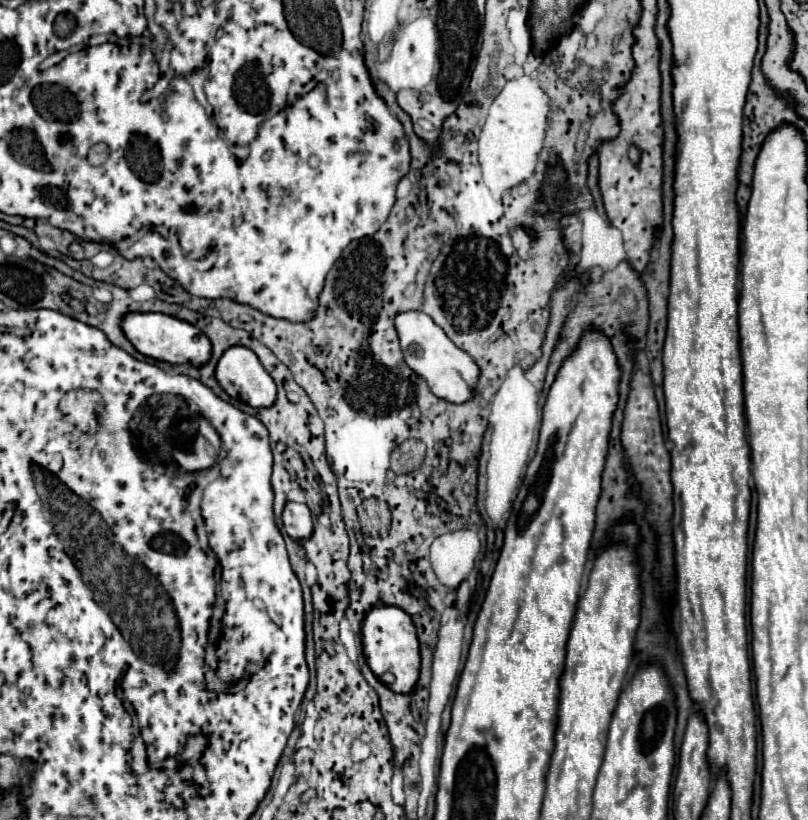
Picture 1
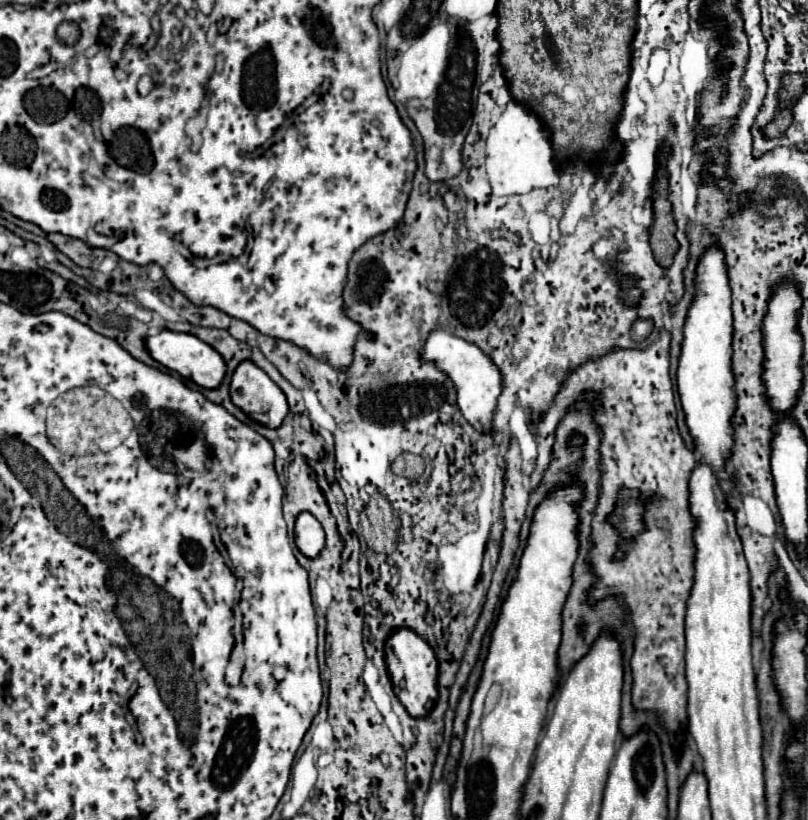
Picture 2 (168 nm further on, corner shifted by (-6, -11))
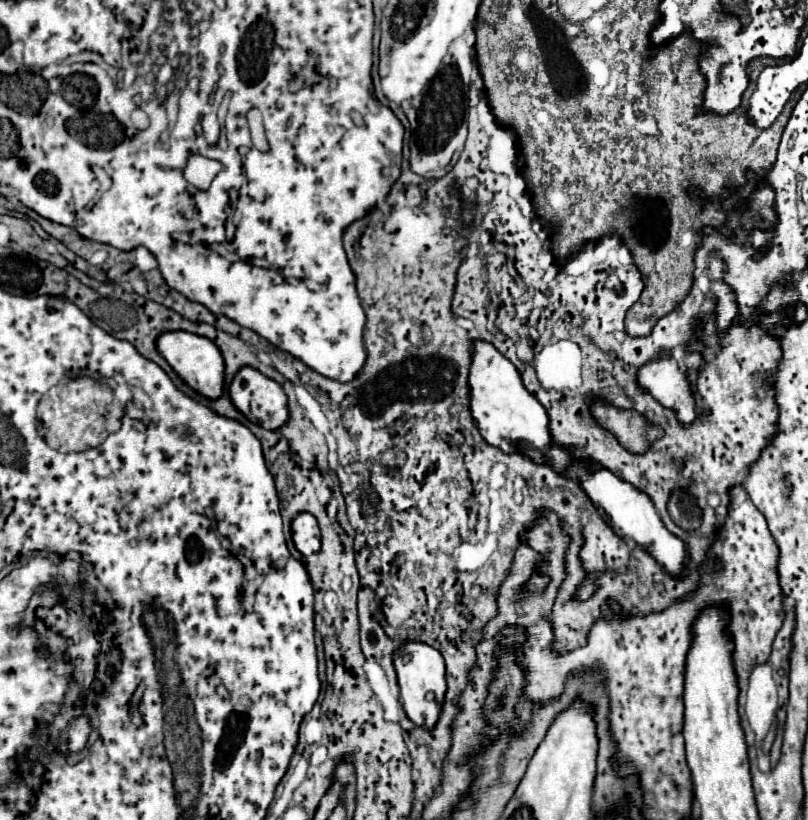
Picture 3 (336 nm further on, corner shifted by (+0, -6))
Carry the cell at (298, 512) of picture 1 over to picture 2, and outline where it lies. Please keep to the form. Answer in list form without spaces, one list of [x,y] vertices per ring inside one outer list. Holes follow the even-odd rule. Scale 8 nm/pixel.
[[[309,512],[299,514],[297,524],[295,524],[295,542],[297,542],[297,548],[307,558],[317,558],[319,552],[323,550],[325,532],[313,514],[309,514]]]

